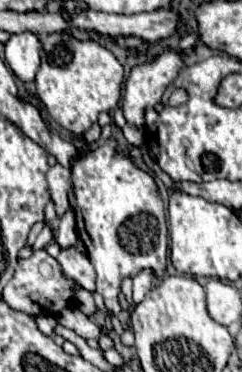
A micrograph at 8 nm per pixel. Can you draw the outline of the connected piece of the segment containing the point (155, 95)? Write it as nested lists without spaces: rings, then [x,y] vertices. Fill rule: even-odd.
[[[165,49],[153,61],[135,65],[125,83],[125,95],[123,95],[125,119],[143,129],[145,109],[161,101],[161,95],[165,93],[167,85],[177,79],[179,69],[183,65],[185,65],[185,55],[175,49]]]

